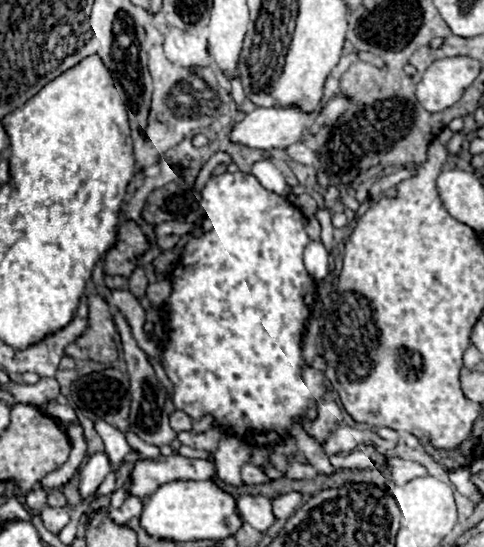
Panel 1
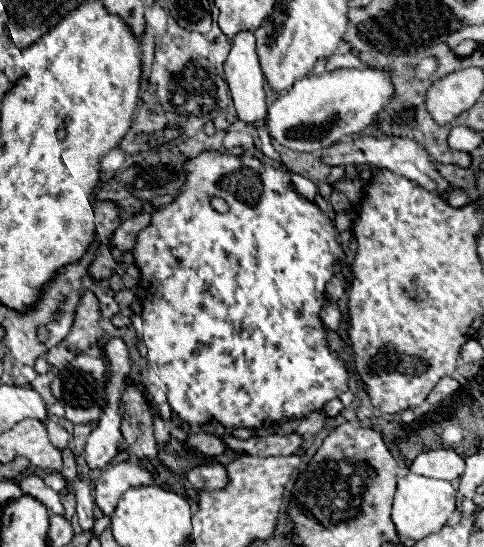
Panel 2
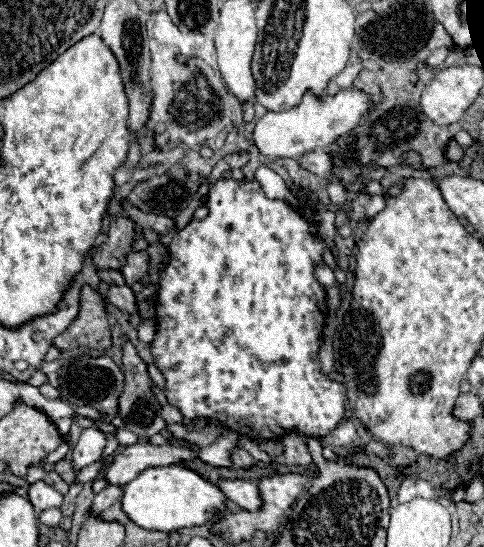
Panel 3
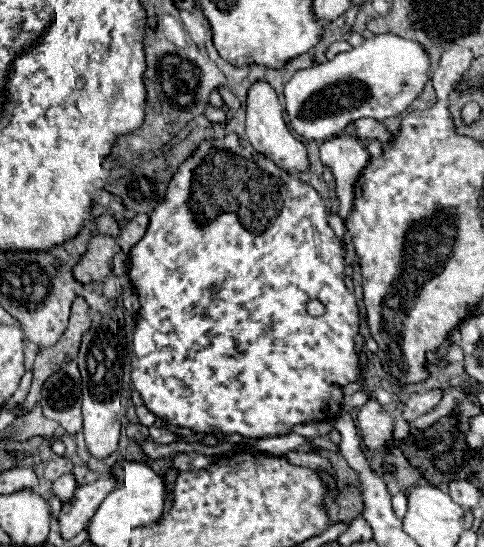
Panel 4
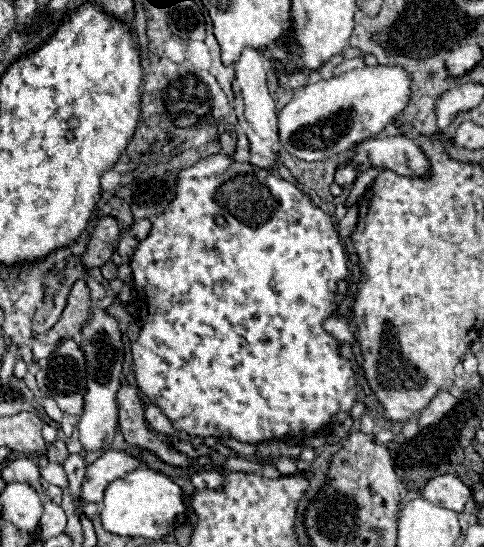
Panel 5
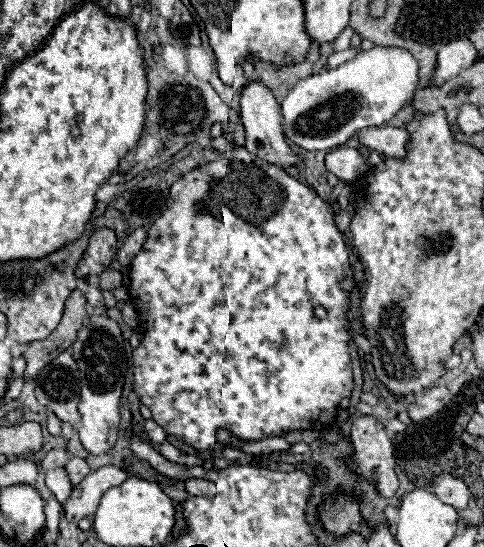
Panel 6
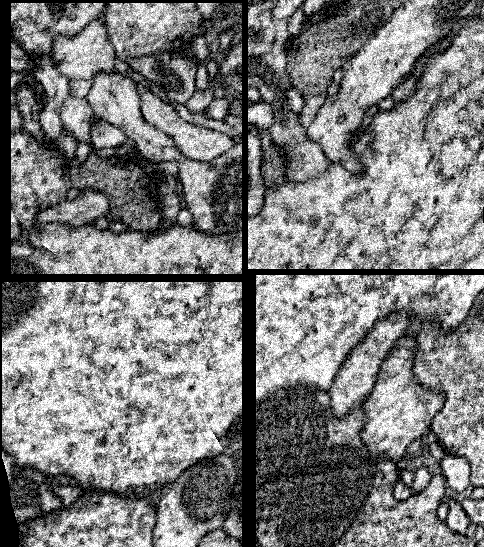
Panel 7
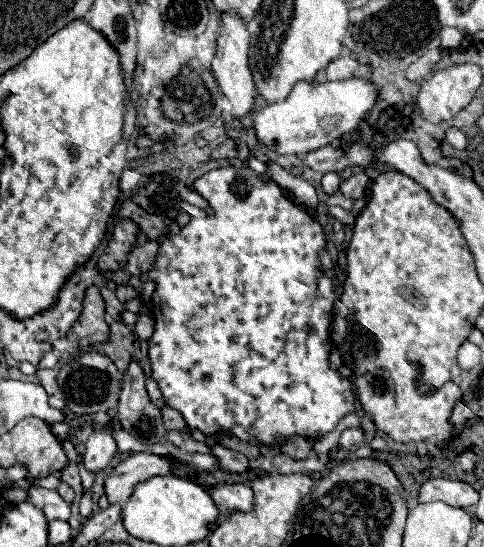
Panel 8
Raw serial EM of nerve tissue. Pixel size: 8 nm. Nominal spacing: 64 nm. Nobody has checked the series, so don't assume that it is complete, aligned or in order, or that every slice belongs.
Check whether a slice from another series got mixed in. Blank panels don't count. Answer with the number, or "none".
7

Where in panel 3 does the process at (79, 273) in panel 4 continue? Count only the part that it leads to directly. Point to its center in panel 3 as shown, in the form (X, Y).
(118, 243)

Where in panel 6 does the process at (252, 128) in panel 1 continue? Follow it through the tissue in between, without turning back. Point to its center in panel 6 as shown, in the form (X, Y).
(322, 113)

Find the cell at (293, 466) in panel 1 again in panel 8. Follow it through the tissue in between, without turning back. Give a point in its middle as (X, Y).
(298, 448)

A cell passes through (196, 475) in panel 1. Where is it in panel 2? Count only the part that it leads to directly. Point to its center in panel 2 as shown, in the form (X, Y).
(122, 477)

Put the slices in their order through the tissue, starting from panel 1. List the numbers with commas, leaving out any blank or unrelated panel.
1, 3, 8, 2, 5, 6, 4

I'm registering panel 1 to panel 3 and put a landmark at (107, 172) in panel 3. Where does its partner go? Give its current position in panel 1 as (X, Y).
(115, 182)

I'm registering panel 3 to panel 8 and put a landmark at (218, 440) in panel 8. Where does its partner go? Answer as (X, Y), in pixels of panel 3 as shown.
(213, 435)

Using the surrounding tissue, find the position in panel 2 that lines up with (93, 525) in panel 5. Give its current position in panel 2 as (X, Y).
(99, 536)

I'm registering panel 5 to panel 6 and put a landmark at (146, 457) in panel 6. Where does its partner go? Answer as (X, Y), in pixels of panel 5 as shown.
(146, 448)

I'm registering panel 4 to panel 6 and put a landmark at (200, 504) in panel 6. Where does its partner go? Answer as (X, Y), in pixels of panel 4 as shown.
(197, 479)

